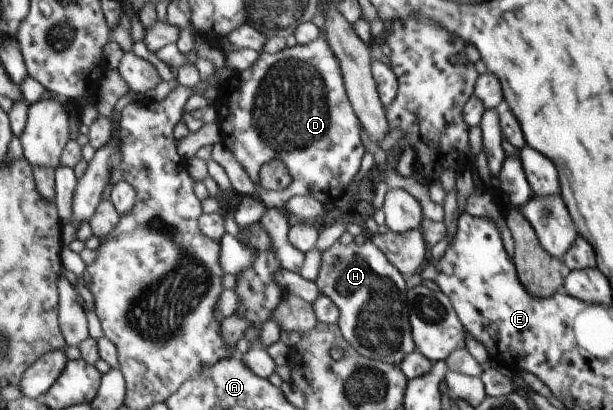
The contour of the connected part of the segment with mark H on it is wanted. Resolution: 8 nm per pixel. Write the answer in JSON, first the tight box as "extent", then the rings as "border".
{"extent":[315,240,417,366],"border":[[[370,240],[362,245],[356,243],[344,245],[338,241],[332,244],[328,250],[323,252],[321,276],[315,283],[320,288],[320,292],[328,296],[339,308],[340,318],[338,318],[337,325],[350,348],[356,350],[358,354],[372,360],[400,366],[406,357],[417,350],[411,334],[412,324],[409,318],[406,282],[401,271],[393,265],[385,252]]]}

